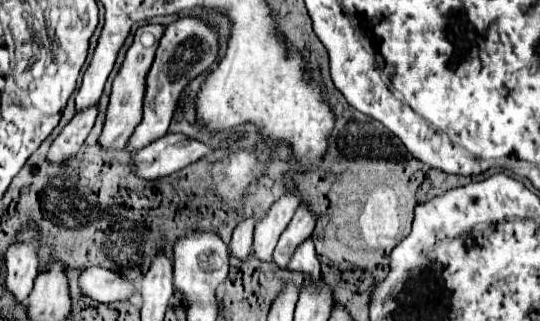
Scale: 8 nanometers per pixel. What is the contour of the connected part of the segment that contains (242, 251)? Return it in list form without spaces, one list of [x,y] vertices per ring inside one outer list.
[[[246,218],[246,220],[242,220],[242,222],[234,228],[232,242],[230,242],[230,246],[228,246],[232,256],[246,260],[246,256],[248,256],[248,252],[250,252],[250,248],[252,248],[254,226],[256,226],[256,220],[254,220],[254,218]]]

